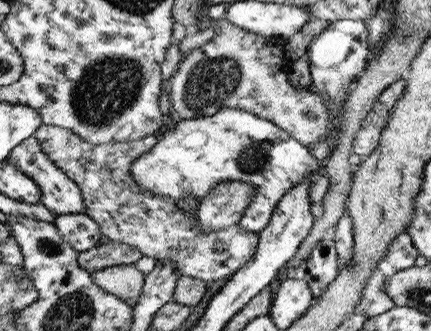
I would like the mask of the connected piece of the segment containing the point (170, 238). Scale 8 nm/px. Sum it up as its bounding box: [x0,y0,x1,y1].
[33,124,258,282]

